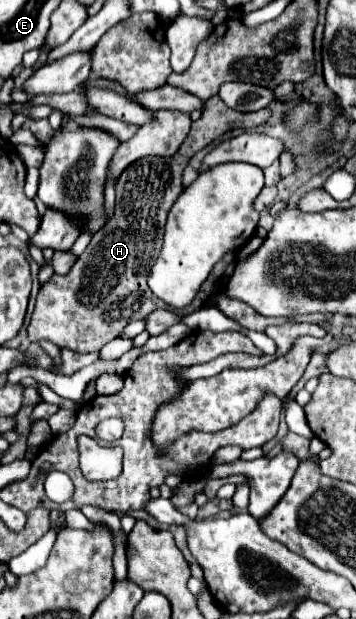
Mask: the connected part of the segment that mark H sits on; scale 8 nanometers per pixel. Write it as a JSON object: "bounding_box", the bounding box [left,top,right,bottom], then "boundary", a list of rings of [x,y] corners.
{"bounding_box":[27,96,270,352],"boundary":[[[212,96],[210,100],[204,102],[204,110],[202,116],[192,122],[192,128],[184,140],[184,144],[180,146],[180,150],[172,156],[172,158],[140,158],[138,162],[132,162],[118,178],[118,186],[116,186],[116,208],[114,208],[114,216],[102,226],[102,230],[98,230],[92,236],[92,242],[88,244],[88,248],[82,252],[82,256],[76,260],[76,264],[70,268],[68,274],[58,276],[54,274],[38,292],[34,314],[27,328],[28,337],[32,342],[40,339],[52,340],[56,342],[60,348],[72,348],[76,352],[98,352],[104,342],[110,342],[112,338],[118,336],[120,328],[124,328],[124,324],[128,322],[128,318],[144,318],[150,310],[158,310],[158,308],[170,308],[166,306],[166,302],[162,302],[160,298],[154,298],[154,294],[150,294],[148,288],[148,272],[150,272],[150,264],[154,262],[154,256],[160,254],[162,248],[162,236],[164,236],[164,222],[166,222],[166,214],[172,208],[172,204],[176,202],[176,198],[182,192],[182,172],[188,166],[188,160],[200,152],[202,148],[206,148],[210,142],[214,142],[218,136],[222,136],[224,132],[232,130],[232,128],[244,128],[250,130],[258,124],[262,124],[266,118],[270,116],[268,110],[258,110],[258,112],[238,112],[238,110],[230,110],[220,96]]]}

